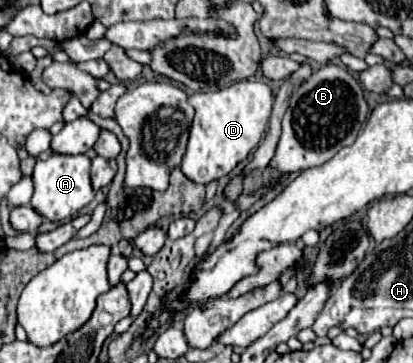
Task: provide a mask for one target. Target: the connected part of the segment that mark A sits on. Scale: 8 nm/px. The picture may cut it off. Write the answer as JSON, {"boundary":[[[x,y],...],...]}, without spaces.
{"boundary":[[[50,155],[46,161],[36,161],[32,181],[34,195],[30,207],[46,221],[64,221],[68,217],[76,217],[80,209],[94,199],[94,189],[90,183],[90,159],[86,155]]]}

